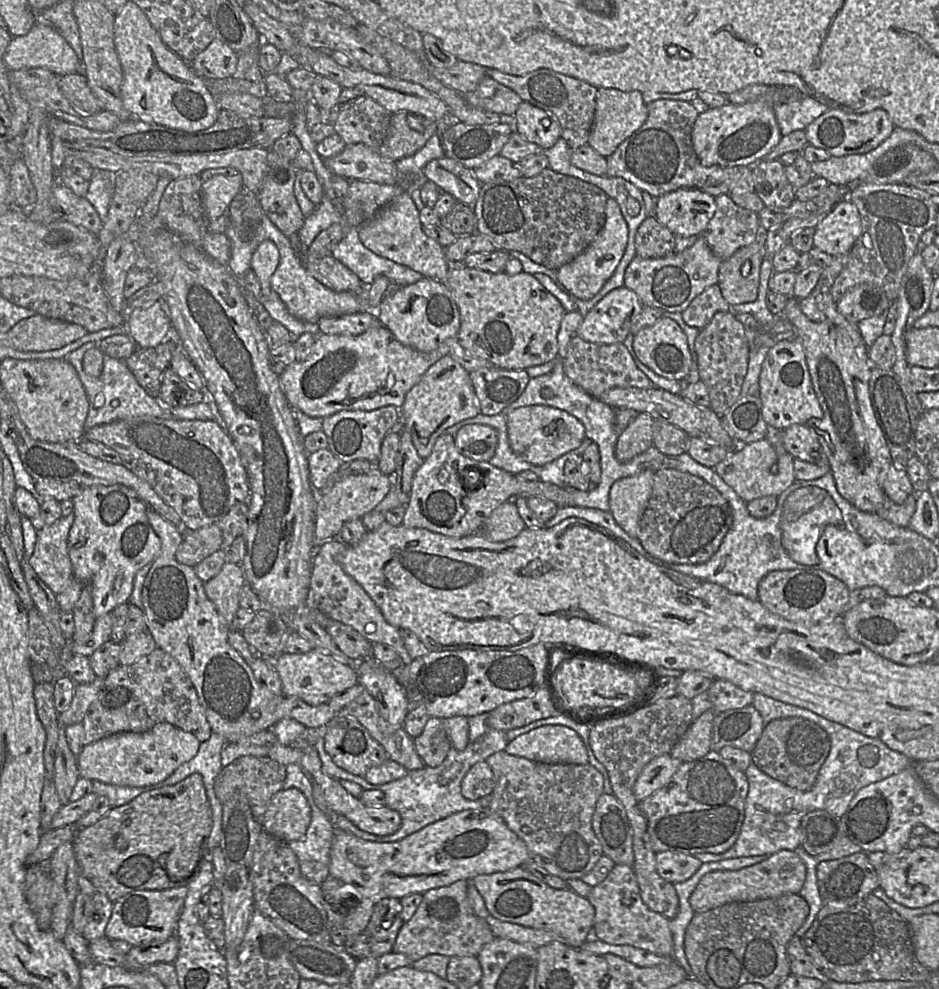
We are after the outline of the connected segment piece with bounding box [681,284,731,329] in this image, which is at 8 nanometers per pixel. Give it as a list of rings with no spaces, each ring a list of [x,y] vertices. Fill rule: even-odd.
[[[715,284],[696,296],[681,314],[686,324],[702,329],[717,312],[729,312],[730,306]]]

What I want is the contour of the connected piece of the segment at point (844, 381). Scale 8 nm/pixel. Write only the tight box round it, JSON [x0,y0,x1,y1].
[782,298,892,513]

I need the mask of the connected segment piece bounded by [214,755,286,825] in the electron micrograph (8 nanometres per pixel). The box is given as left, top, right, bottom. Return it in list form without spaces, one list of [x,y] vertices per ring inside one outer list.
[[[244,756],[234,760],[221,769],[214,783],[215,793],[221,803],[229,799],[245,799],[254,817],[262,825],[262,817],[268,809],[271,799],[283,790],[286,778],[286,765],[268,756]]]

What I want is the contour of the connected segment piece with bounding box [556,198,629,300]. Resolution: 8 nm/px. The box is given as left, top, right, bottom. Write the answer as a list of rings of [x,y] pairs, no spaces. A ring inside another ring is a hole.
[[[608,198],[605,206],[606,221],[594,241],[571,262],[556,270],[557,284],[580,300],[592,298],[612,276],[628,244],[629,228],[619,204]]]

